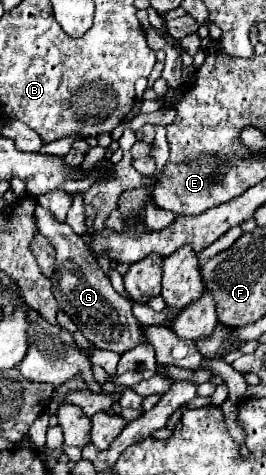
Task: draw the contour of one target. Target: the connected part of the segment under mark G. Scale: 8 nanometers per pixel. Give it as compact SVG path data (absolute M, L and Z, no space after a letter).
M36 204L36 222L40 228L40 234L44 234L56 248L56 268L52 272L52 292L58 302L58 308L66 312L78 330L94 342L102 350L112 350L118 354L124 354L138 344L146 344L146 336L142 332L142 324L132 314L132 304L128 298L120 296L112 284L110 278L102 272L100 264L88 250L86 242L72 232L72 228L64 222L60 224L54 220L52 214L48 214L40 204Z

